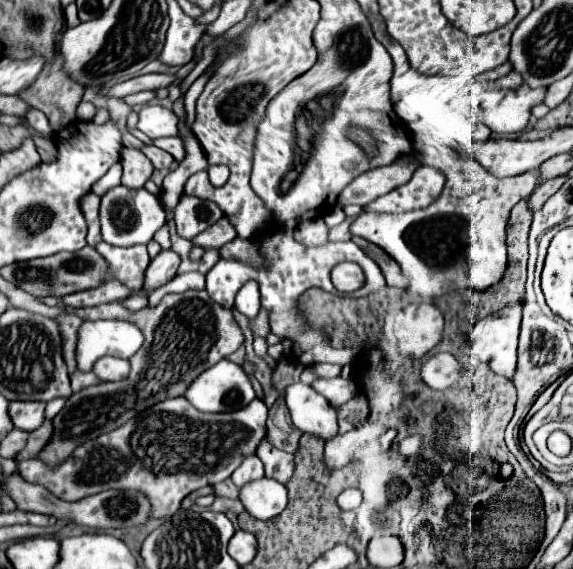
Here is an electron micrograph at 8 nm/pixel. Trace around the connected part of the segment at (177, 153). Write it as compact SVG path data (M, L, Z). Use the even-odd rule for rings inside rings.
M175 138L173 142L157 142L157 146L163 148L163 150L167 150L167 152L171 152L177 162L181 162L185 158L185 146L183 146L181 138Z

